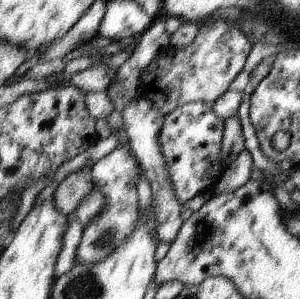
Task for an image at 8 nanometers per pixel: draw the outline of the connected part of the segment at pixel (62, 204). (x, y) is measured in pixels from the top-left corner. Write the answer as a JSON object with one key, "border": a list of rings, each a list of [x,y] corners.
{"border":[[[74,172],[61,181],[60,185],[53,191],[53,203],[55,208],[68,216],[74,213],[83,197],[94,190],[91,174],[88,172]]]}

